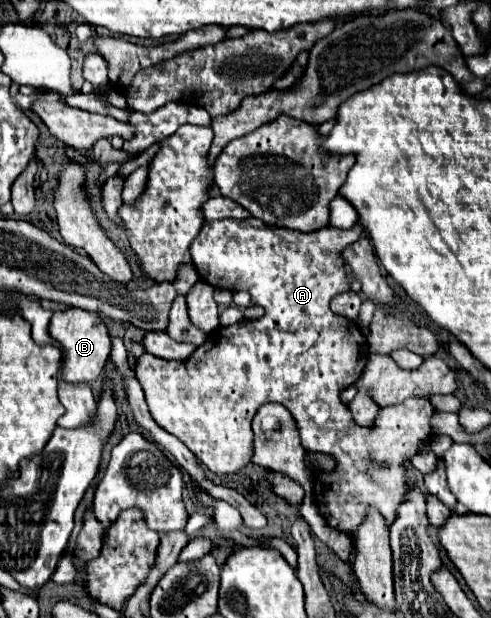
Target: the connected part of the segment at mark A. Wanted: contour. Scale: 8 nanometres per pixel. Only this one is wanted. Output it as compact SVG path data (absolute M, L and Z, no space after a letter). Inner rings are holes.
M256 217L244 221L206 221L190 247L194 267L198 269L200 277L220 289L248 291L252 295L252 303L262 305L266 313L258 321L242 321L222 329L218 327L186 361L168 361L144 353L144 357L136 359L134 365L152 419L162 429L178 437L198 457L198 461L216 475L236 473L250 463L250 423L254 413L268 401L284 405L296 421L302 447L310 453L330 455L336 461L334 471L312 473L312 493L328 527L346 533L352 537L352 541L356 541L356 529L366 517L368 507L376 507L384 519L388 519L388 527L396 519L398 505L402 505L410 493L404 461L418 453L420 441L432 439L430 417L434 413L434 407L428 399L408 399L400 405L381 408L374 425L362 427L356 425L348 405L340 399L340 393L354 385L366 367L368 341L354 321L332 313L328 303L338 293L350 289L344 257L340 257L340 253L348 245L356 243L362 233L364 229L358 223L352 229L336 229L328 225L312 233L300 233L266 225Z

